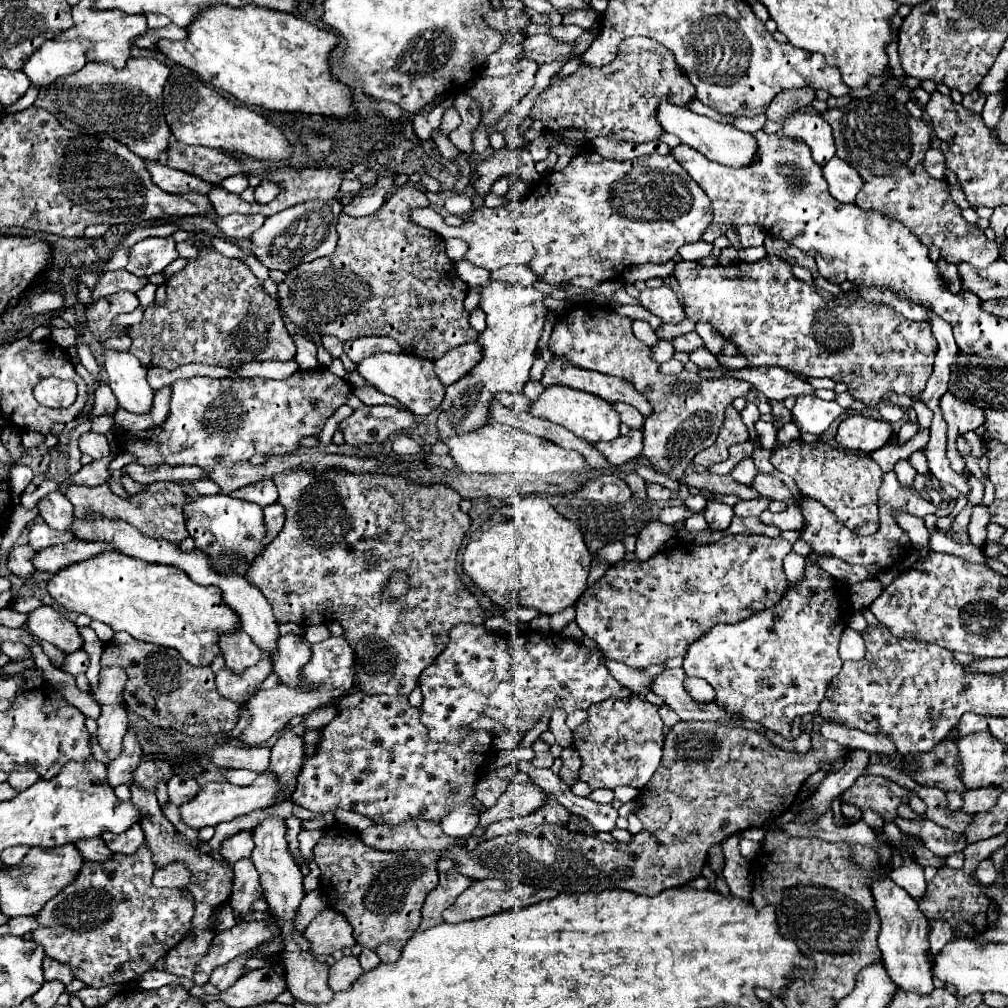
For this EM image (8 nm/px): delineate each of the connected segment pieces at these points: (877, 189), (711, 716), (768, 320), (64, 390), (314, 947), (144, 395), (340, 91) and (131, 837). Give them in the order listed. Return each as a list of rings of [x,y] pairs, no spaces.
[[[870,95],[866,99],[852,99],[846,107],[828,109],[826,113],[822,113],[822,117],[834,129],[836,155],[844,159],[850,167],[854,167],[864,179],[864,187],[856,195],[856,205],[860,209],[880,211],[882,215],[900,219],[924,245],[932,245],[932,243],[938,245],[940,257],[948,263],[970,263],[978,269],[984,269],[1000,257],[996,241],[988,241],[986,235],[978,227],[962,219],[960,207],[954,205],[948,195],[948,183],[944,179],[936,181],[924,171],[922,159],[930,147],[930,131],[932,131],[924,119],[914,119],[904,105],[900,105],[892,97],[882,97],[882,95]]]
[[[676,667],[676,669],[666,669],[664,673],[660,673],[654,679],[652,691],[662,695],[666,699],[666,705],[670,705],[680,719],[684,721],[718,721],[718,719],[728,719],[728,721],[742,721],[742,715],[738,713],[730,713],[724,707],[720,707],[716,701],[712,703],[698,703],[694,701],[686,691],[684,691],[684,669]]]
[[[768,255],[756,263],[734,263],[704,267],[698,261],[680,261],[674,267],[678,291],[686,317],[694,323],[710,323],[720,335],[732,341],[740,355],[748,357],[750,365],[778,365],[788,371],[808,377],[828,377],[848,385],[848,393],[862,401],[866,407],[874,407],[886,399],[888,393],[896,395],[920,395],[930,379],[930,369],[938,343],[928,323],[908,321],[896,313],[890,305],[880,301],[866,301],[856,289],[836,295],[836,299],[824,299],[814,285],[796,279],[790,273],[790,265],[782,259]]]
[[[48,377],[36,385],[34,395],[44,407],[67,408],[77,398],[77,386],[74,381],[60,381],[56,377]]]
[[[330,907],[324,909],[306,929],[304,939],[310,943],[310,951],[314,955],[332,955],[334,951],[350,949],[356,945],[352,937],[352,927],[338,911]]]
[[[106,351],[104,369],[108,373],[108,385],[122,409],[136,415],[150,413],[154,391],[146,381],[146,369],[142,369],[134,355]]]
[[[248,5],[242,9],[232,7],[210,7],[188,27],[188,39],[184,41],[160,41],[158,49],[174,63],[194,71],[200,79],[214,89],[234,95],[246,105],[256,105],[270,111],[324,115],[324,117],[356,117],[352,107],[352,89],[342,81],[336,81],[330,73],[330,51],[338,45],[338,35],[314,27],[302,17],[290,13],[278,13],[272,9],[260,9],[258,5]]]
[[[136,825],[136,827],[130,827],[124,835],[102,835],[102,839],[108,849],[114,849],[114,853],[132,855],[144,843],[144,833],[140,825]]]

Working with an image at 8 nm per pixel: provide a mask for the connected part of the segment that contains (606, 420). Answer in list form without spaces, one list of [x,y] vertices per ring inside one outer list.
[[[548,387],[538,401],[532,403],[530,413],[534,417],[544,417],[556,425],[566,427],[580,439],[586,439],[588,443],[598,443],[598,441],[612,441],[620,435],[620,417],[612,411],[612,405],[596,395],[588,395],[576,389],[568,387]]]

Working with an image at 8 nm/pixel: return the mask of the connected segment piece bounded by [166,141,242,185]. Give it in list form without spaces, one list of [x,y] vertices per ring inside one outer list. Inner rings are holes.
[[[172,141],[166,155],[172,169],[198,175],[200,179],[212,185],[220,185],[226,177],[242,173],[240,163],[236,163],[232,155],[210,147],[194,147],[194,145],[184,145],[180,141]]]

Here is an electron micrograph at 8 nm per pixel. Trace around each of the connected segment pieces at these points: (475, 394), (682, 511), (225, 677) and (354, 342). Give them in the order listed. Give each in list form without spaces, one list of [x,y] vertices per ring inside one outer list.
[[[498,281],[482,285],[480,305],[486,313],[486,331],[478,337],[478,345],[482,347],[482,361],[468,375],[446,387],[446,395],[436,421],[440,439],[431,447],[431,452],[438,456],[449,454],[449,448],[442,439],[456,433],[478,431],[480,427],[488,425],[490,403],[496,399],[496,393],[522,393],[526,381],[530,379],[530,367],[538,347],[536,343],[542,335],[542,325],[548,313],[548,309],[542,305],[542,295],[534,287]]]
[[[678,505],[678,507],[668,507],[668,509],[664,509],[664,511],[658,515],[658,521],[668,523],[668,525],[674,525],[674,523],[686,521],[690,515],[694,515],[694,511],[690,511],[690,509],[684,507],[684,505]]]
[[[260,659],[258,665],[254,665],[252,669],[248,669],[248,675],[232,675],[232,671],[222,669],[216,675],[216,685],[222,697],[236,701],[236,703],[244,703],[248,701],[256,691],[258,685],[272,673],[272,665],[268,659]]]
[[[356,337],[350,341],[344,341],[344,353],[352,363],[360,363],[362,359],[380,351],[400,353],[400,347],[392,339],[384,339],[384,337]]]

